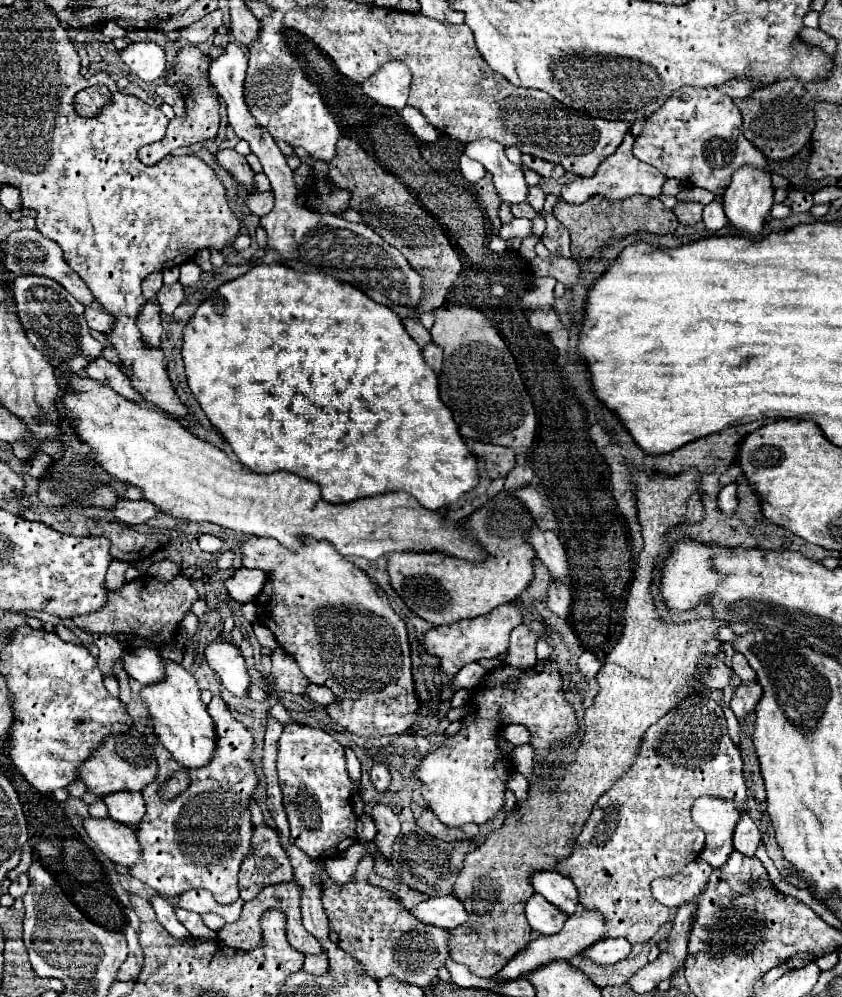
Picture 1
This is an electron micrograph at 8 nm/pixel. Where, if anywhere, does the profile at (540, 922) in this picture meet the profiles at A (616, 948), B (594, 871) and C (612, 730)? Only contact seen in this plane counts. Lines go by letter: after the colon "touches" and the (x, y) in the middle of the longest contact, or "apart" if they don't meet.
A: apart
B: apart
C: touches (526, 917)

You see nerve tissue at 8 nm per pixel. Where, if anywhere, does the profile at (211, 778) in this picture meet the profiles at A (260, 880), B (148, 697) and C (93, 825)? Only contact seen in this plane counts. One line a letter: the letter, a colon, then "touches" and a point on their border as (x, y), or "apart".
A: touches (243, 859)
B: touches (215, 740)
C: touches (139, 845)

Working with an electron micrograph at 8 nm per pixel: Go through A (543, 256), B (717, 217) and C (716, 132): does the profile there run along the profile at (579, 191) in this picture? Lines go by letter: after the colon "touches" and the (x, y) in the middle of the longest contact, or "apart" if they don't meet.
A: apart
B: apart
C: touches (645, 162)

